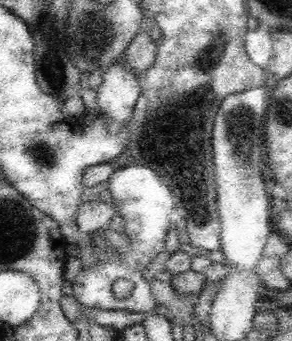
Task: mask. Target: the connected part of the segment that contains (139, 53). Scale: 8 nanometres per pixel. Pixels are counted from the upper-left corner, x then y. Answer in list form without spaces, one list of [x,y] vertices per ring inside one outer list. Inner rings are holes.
[[[145,23],[141,25],[138,34],[132,38],[132,42],[123,54],[127,65],[131,66],[138,76],[152,66],[157,53],[157,44],[148,35],[148,31],[144,29],[145,26]]]

